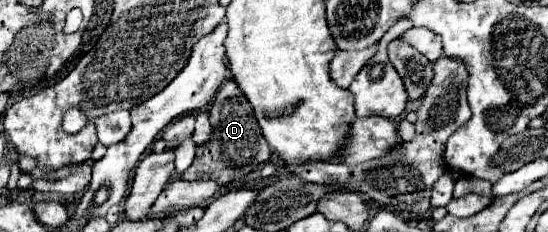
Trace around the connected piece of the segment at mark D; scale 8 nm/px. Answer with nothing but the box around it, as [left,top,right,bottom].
[181,81,271,187]

